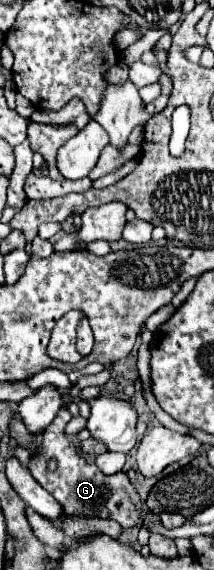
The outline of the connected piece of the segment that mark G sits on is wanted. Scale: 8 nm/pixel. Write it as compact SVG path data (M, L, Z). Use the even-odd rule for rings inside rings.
M60 410L58 416L52 420L52 424L44 430L42 446L28 464L32 476L62 504L66 514L112 518L122 528L136 526L140 520L140 508L142 508L142 500L140 500L136 488L130 484L124 470L116 472L112 476L106 476L96 468L94 462L88 462L86 458L78 456L74 444L64 434L64 426L68 424L70 418L72 416L68 410ZM50 458L54 458L58 462L58 468L54 472L48 472L48 468L46 468L46 462Z

